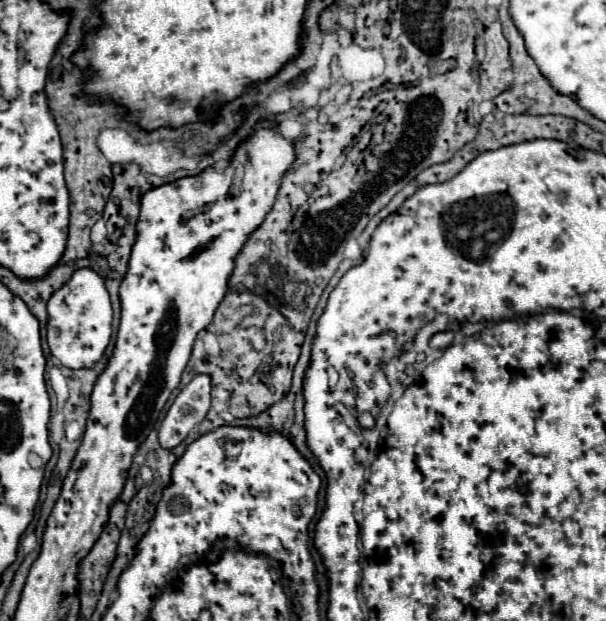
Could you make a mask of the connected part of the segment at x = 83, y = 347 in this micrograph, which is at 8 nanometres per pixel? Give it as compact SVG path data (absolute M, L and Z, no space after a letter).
M90 268L76 270L74 276L48 300L48 346L64 366L80 370L92 368L102 356L112 336L112 306L104 280Z

